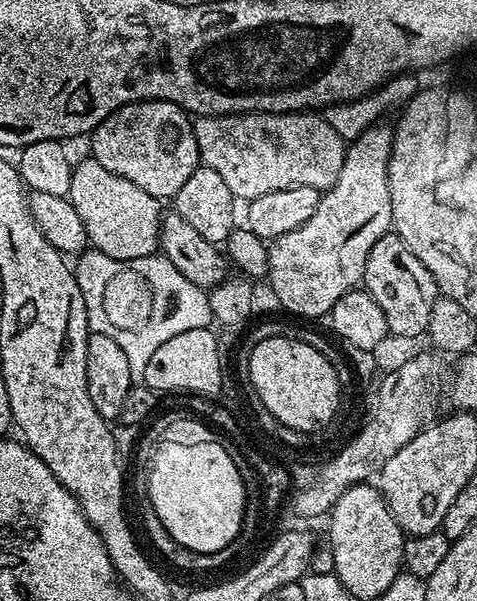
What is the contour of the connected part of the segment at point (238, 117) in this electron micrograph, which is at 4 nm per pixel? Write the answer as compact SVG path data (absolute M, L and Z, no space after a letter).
M314 110L305 112L229 112L226 116L200 116L193 121L198 155L207 168L216 170L239 201L249 202L276 190L292 190L296 186L312 186L325 190L340 178L348 147L325 115Z

